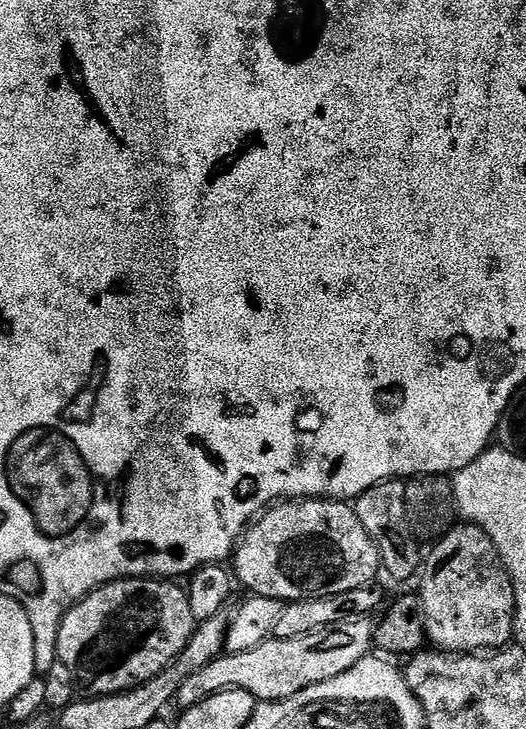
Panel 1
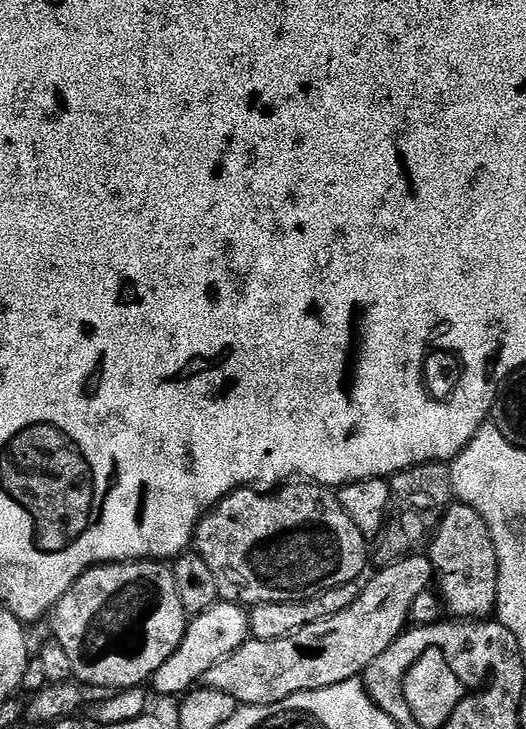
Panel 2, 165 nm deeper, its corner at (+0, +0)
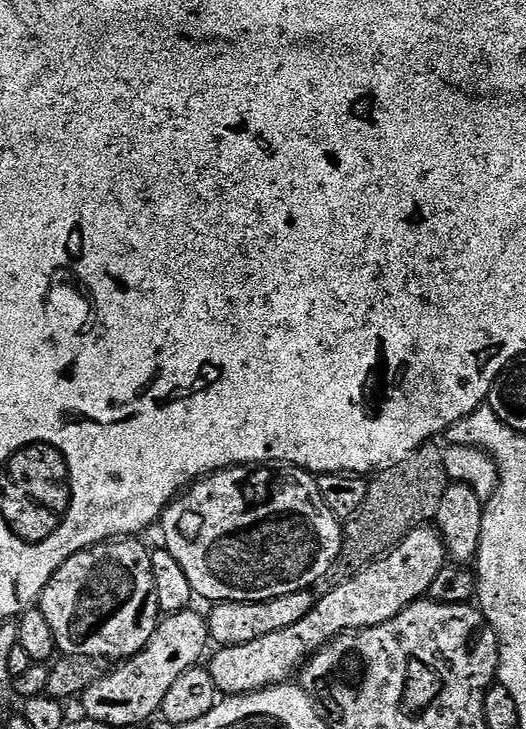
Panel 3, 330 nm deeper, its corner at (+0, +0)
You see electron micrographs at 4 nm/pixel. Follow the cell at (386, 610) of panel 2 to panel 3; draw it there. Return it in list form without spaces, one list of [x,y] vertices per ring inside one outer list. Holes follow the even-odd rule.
[[[421,526],[410,530],[410,534],[406,534],[406,538],[402,538],[402,542],[388,555],[375,560],[373,564],[366,566],[349,580],[333,583],[333,588],[325,596],[321,595],[317,599],[310,614],[306,614],[302,622],[294,622],[294,626],[286,626],[286,630],[266,634],[263,638],[254,638],[254,642],[246,642],[242,646],[217,647],[216,653],[215,651],[211,653],[212,661],[210,656],[206,664],[208,673],[214,678],[217,693],[224,696],[241,696],[247,692],[260,692],[275,684],[289,683],[303,669],[308,657],[332,643],[335,636],[340,636],[343,632],[357,632],[359,628],[373,628],[382,622],[390,622],[417,600],[425,599],[430,590],[430,582],[434,582],[438,570],[442,570],[445,563],[444,542],[435,527]]]

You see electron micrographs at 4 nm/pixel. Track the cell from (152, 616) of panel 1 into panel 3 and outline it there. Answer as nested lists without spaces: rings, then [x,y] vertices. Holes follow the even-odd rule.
[[[113,538],[82,550],[66,558],[66,562],[58,566],[44,587],[38,607],[42,614],[46,614],[46,622],[50,622],[50,630],[54,630],[54,642],[63,655],[123,662],[139,654],[156,633],[156,625],[162,613],[158,606],[158,594],[154,590],[152,552],[138,541],[136,538]]]

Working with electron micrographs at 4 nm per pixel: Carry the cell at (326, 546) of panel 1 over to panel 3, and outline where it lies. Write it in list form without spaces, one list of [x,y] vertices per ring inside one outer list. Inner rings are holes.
[[[248,466],[223,468],[185,488],[165,508],[158,521],[158,529],[164,535],[163,547],[174,554],[199,599],[201,596],[207,602],[273,600],[315,589],[315,584],[335,569],[344,541],[342,521],[326,506],[313,473],[291,466],[281,469],[281,472],[272,472],[276,470],[264,466],[257,471],[260,472],[257,476],[252,476],[253,469]]]

